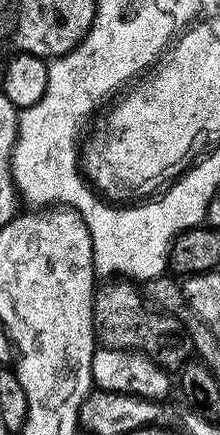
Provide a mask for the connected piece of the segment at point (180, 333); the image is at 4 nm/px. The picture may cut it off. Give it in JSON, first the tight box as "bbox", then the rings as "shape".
{"bbox":[92,279,194,371],"shape":[[[108,279],[97,288],[92,299],[92,326],[96,329],[97,342],[103,348],[133,349],[169,371],[179,370],[194,353],[188,330],[180,320],[153,309],[145,302],[143,292],[128,279]]]}

